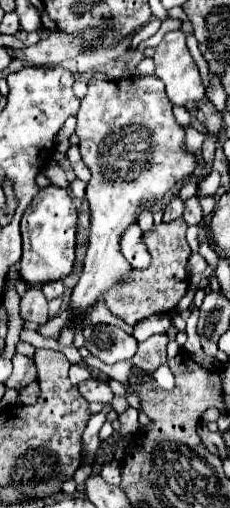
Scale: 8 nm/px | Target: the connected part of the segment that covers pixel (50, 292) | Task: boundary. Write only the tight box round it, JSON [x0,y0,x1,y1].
[41,281,65,301]

